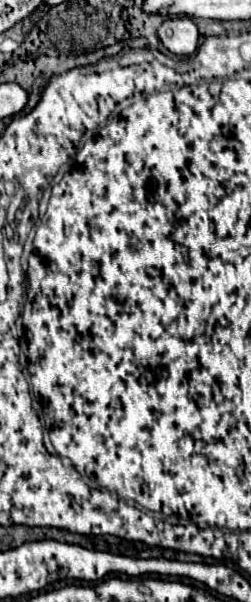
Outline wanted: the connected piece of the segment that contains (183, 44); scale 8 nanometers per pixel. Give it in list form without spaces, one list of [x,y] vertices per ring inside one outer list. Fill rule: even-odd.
[[[171,17],[159,27],[159,39],[173,55],[191,55],[197,49],[199,31],[189,17]]]

